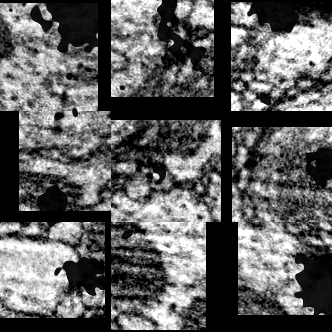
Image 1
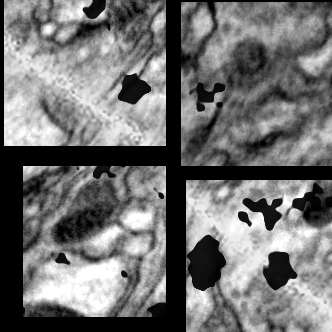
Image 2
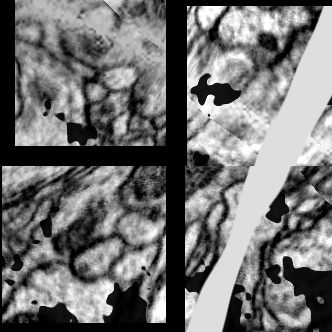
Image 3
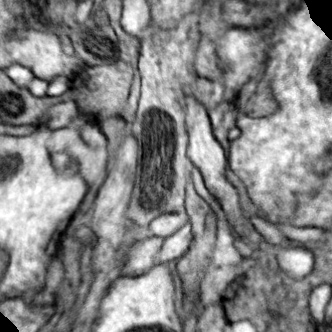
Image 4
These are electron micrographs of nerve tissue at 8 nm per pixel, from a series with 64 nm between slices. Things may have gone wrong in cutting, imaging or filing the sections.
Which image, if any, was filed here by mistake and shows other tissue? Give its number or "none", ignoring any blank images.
1

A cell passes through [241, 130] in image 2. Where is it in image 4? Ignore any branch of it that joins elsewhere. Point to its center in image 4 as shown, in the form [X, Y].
[209, 65]

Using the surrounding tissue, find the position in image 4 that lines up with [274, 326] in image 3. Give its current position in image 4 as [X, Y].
[284, 236]

